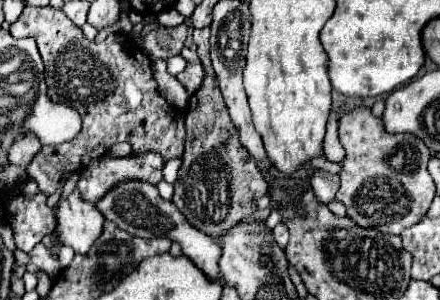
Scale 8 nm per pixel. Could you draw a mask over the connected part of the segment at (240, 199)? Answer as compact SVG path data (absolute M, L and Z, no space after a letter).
M209 28L195 30L193 40L197 44L197 54L203 62L207 78L201 90L197 90L197 94L193 94L187 104L187 142L185 154L181 158L183 162L179 168L179 178L175 182L173 204L181 210L191 226L215 236L229 230L229 226L237 224L241 218L251 218L255 200L267 194L269 184L263 178L255 158L239 142L239 134L229 118L223 94L215 86L215 74L209 60Z

